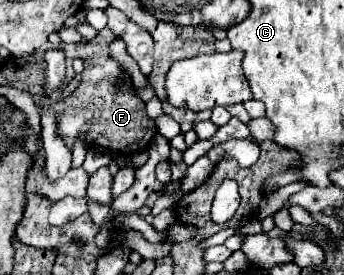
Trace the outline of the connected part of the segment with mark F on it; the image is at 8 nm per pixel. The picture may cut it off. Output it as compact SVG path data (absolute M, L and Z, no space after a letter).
M103 28L93 40L87 44L65 44L67 58L81 58L85 62L85 70L81 74L81 84L75 88L71 96L65 100L51 104L49 98L43 96L41 88L35 100L39 114L43 110L51 110L57 116L57 132L63 138L65 146L71 150L77 140L81 140L89 148L103 148L119 154L141 152L149 146L153 136L157 134L155 124L147 118L146 104L133 96L129 86L119 86L119 80L129 80L129 74L109 56L109 44L115 40L115 34L109 28Z

